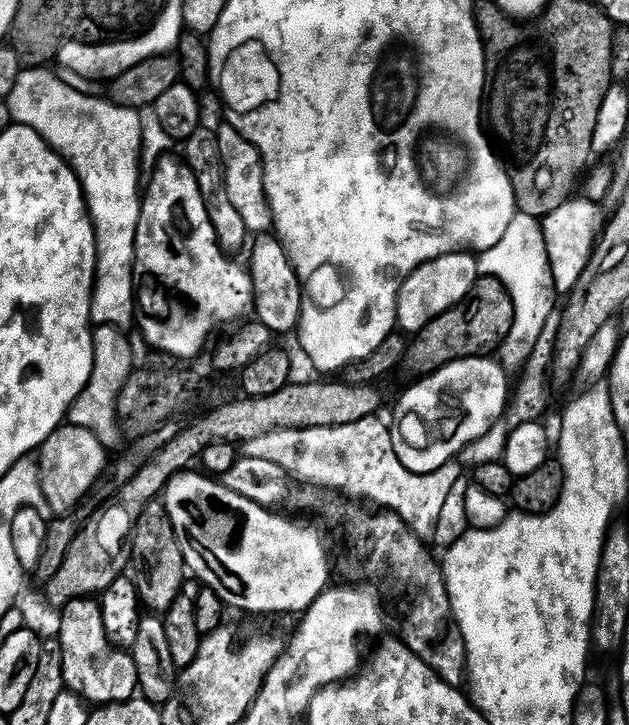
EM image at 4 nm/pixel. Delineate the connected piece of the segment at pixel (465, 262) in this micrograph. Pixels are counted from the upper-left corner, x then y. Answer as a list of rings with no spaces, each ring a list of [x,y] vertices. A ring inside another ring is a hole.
[[[464,250],[440,256],[437,260],[431,260],[421,268],[416,268],[400,286],[399,331],[404,334],[423,333],[428,325],[434,323],[440,316],[447,314],[453,308],[461,307],[473,295],[481,276],[477,257]]]

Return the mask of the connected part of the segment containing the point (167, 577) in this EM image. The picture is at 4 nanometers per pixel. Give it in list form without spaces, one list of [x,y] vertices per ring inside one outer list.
[[[148,502],[143,505],[144,513],[134,524],[134,560],[140,563],[140,572],[144,575],[144,588],[142,584],[142,600],[157,613],[164,614],[172,607],[180,592],[184,588],[186,581],[186,565],[180,539],[176,536],[176,531],[168,512],[163,503]]]

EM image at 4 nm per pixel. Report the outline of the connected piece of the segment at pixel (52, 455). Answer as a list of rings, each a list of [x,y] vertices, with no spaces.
[[[65,423],[57,432],[50,434],[50,438],[38,452],[43,503],[48,503],[56,512],[68,512],[75,504],[83,505],[86,497],[105,475],[110,464],[108,456],[109,449],[104,448],[103,443],[90,430]]]

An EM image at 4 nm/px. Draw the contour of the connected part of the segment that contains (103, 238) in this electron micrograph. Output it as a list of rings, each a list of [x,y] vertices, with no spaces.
[[[42,66],[23,69],[6,102],[11,108],[13,121],[24,124],[43,136],[76,173],[91,221],[96,226],[97,280],[92,300],[93,323],[98,326],[113,326],[128,332],[131,327],[135,327],[138,316],[138,278],[135,263],[137,232],[143,220],[140,154],[143,155],[146,139],[145,119],[135,107],[118,107],[100,98],[94,98],[84,93],[83,89],[71,87],[61,75],[56,76],[50,71],[52,70]]]

